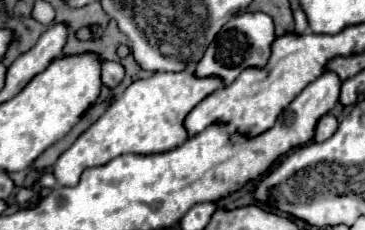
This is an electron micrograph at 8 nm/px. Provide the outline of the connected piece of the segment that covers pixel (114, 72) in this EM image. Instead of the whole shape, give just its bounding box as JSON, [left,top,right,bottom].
[101,60,125,88]

